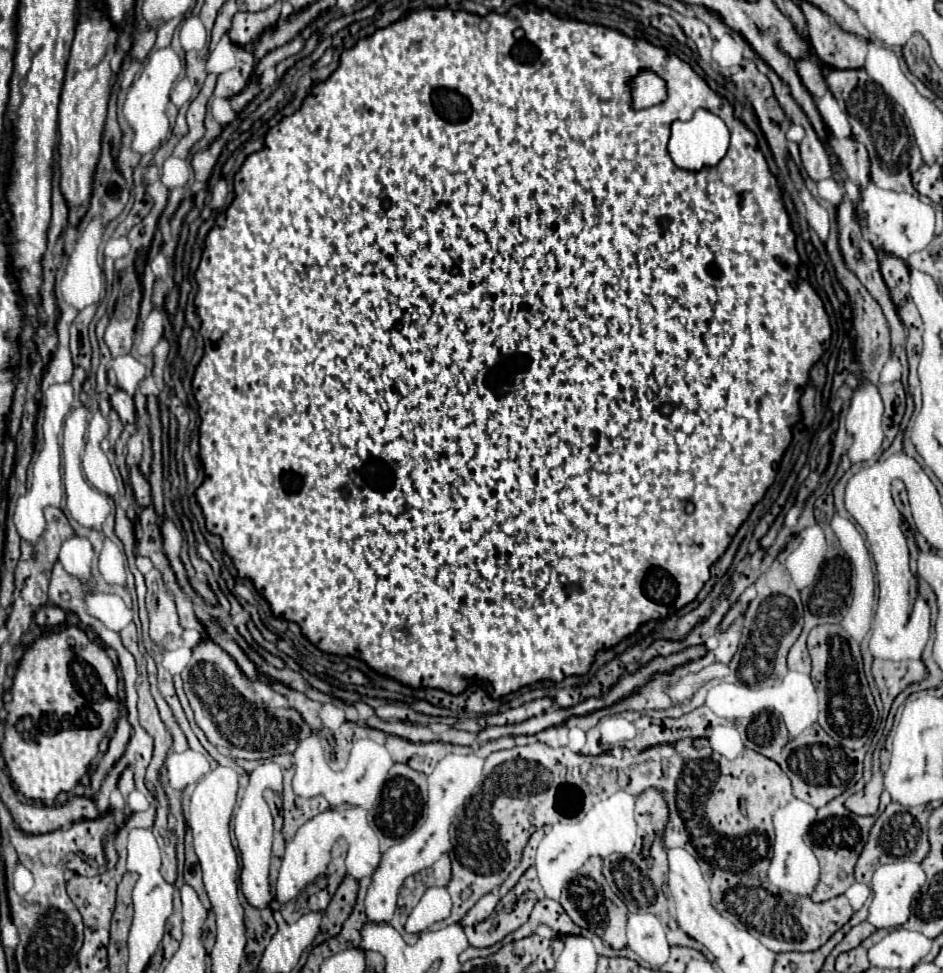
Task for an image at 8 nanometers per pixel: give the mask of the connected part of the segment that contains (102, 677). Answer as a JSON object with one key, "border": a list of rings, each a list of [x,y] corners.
{"border":[[[79,627],[49,631],[41,635],[29,651],[25,651],[13,677],[13,701],[7,705],[9,717],[5,723],[5,739],[1,743],[1,753],[9,767],[11,779],[25,799],[53,803],[59,793],[73,791],[81,783],[83,775],[89,773],[91,761],[99,755],[101,739],[119,719],[117,683],[117,671],[107,653],[89,641],[85,631]]]}

